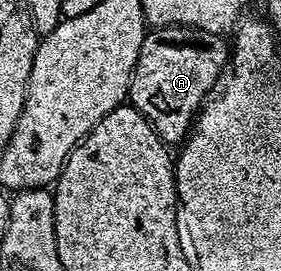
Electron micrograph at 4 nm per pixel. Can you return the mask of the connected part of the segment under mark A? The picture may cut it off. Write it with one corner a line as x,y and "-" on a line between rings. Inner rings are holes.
160,26
151,29
146,35
146,43
140,48
140,56
130,78
129,105
136,107
154,125
154,131
163,142
181,143
189,135
192,123
208,95
227,73
231,53
227,39
220,34
204,32
191,26
-
182,46
194,46
194,54
178,54

